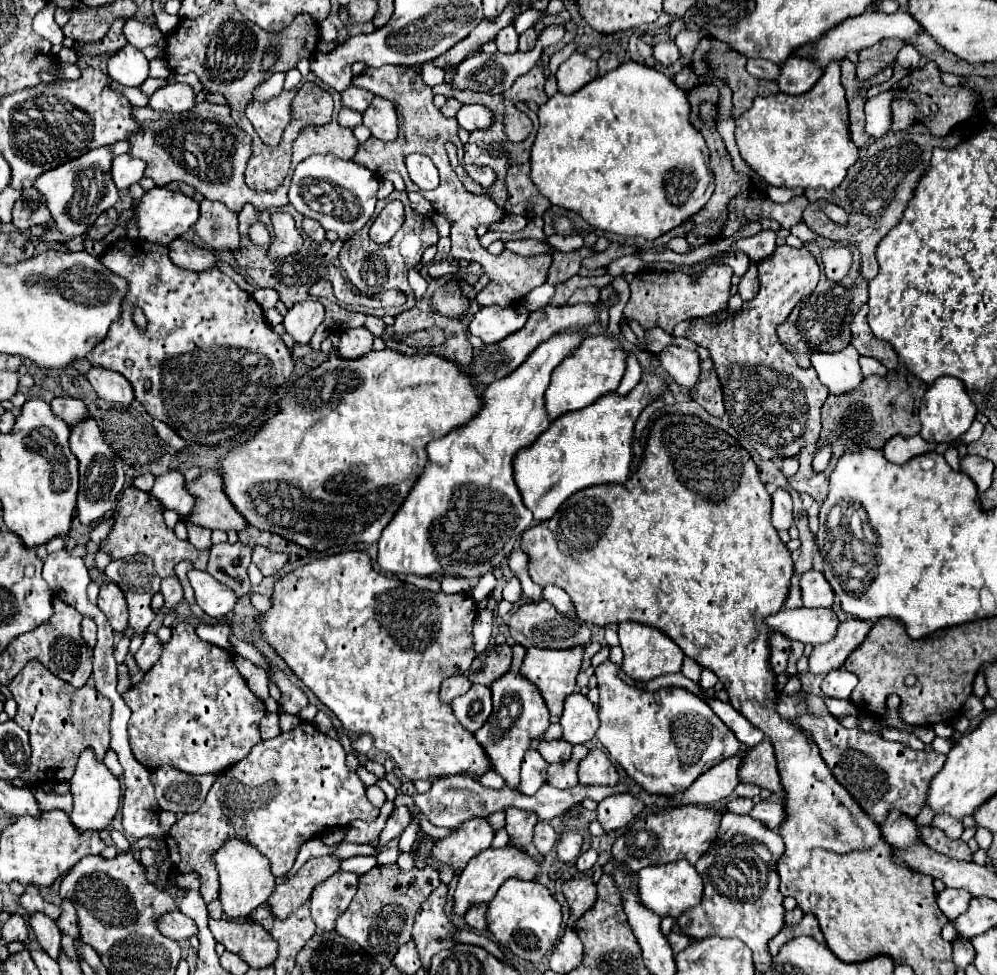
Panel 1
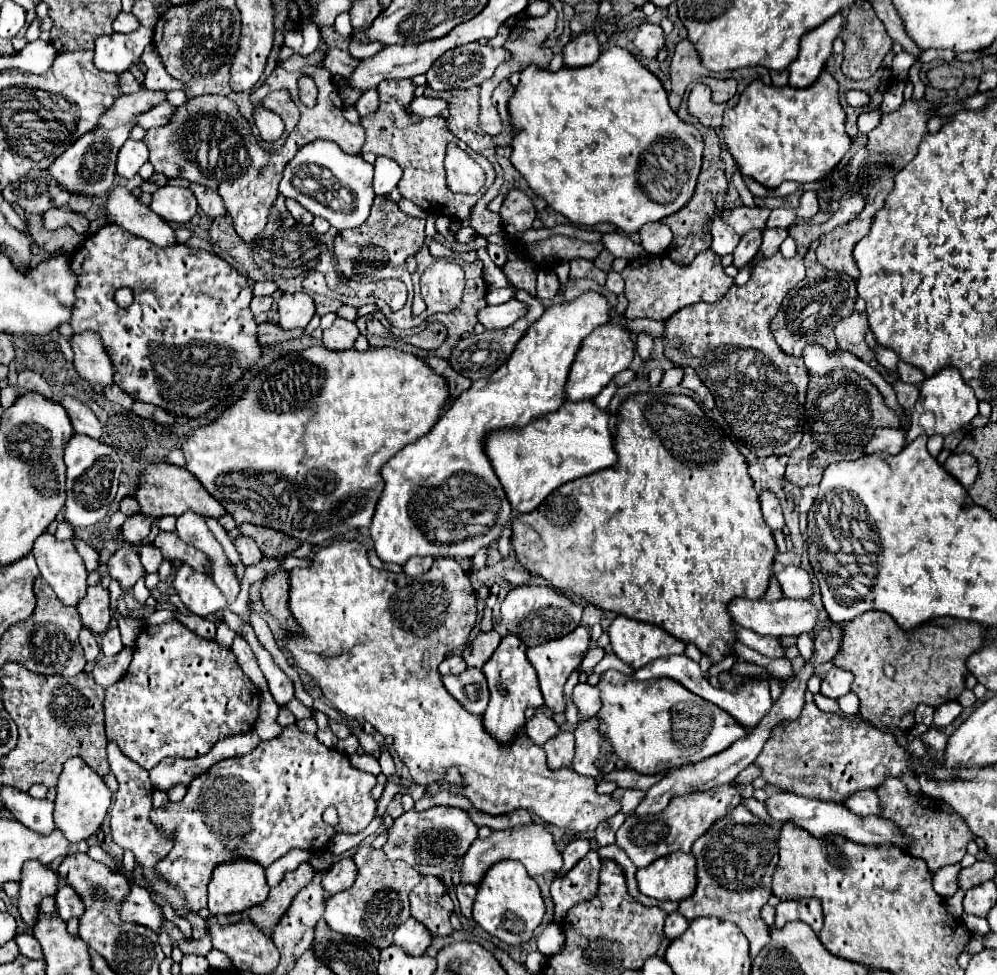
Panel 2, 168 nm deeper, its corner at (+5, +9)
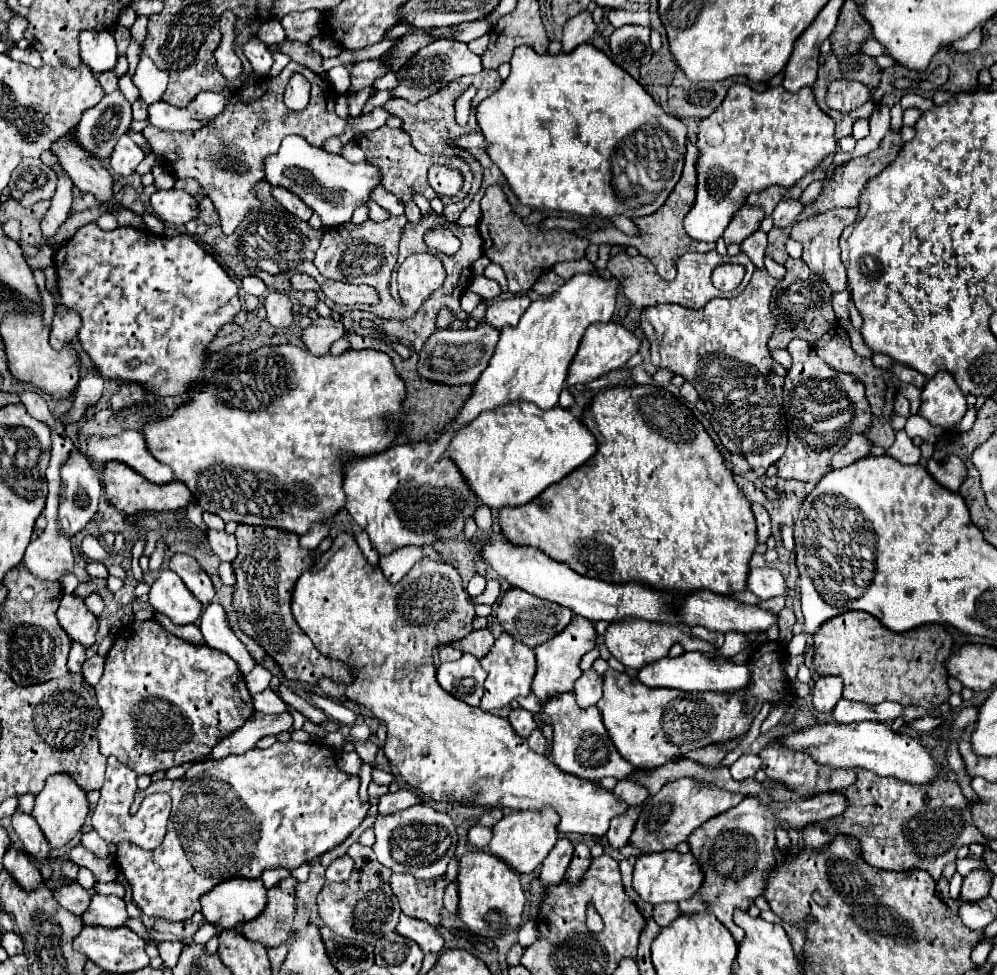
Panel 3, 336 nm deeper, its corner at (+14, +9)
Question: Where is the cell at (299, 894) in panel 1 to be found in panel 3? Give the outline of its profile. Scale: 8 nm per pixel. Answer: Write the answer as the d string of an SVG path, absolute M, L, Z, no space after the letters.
M288 877L268 889L268 905L264 913L260 913L256 921L244 923L240 927L240 933L250 941L262 943L264 947L278 947L286 943L296 915L294 887L296 879Z

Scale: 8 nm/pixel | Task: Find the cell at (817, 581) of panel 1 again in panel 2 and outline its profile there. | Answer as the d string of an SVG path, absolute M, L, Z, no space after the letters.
M785 567L781 575L775 575L781 583L783 595L793 599L809 599L813 595L813 579L811 573L803 567Z

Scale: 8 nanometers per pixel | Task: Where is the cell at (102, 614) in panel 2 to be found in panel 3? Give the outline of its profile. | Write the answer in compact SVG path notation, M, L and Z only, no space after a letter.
M62 595L60 607L56 611L60 627L66 631L66 635L72 641L78 641L86 649L94 645L96 631L98 631L98 619L86 609L84 601L76 595Z

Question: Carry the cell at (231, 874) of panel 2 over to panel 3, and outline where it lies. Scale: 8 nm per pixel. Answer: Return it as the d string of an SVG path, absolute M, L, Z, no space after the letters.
M236 877L224 881L200 899L202 915L220 929L234 929L240 923L256 919L266 907L266 887L262 881L244 881Z

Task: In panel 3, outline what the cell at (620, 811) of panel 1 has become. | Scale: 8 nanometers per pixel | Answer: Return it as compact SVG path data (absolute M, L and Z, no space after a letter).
M618 781L614 787L614 795L622 801L626 801L628 805L642 805L648 797L648 789L644 789L644 785L636 783L636 781Z

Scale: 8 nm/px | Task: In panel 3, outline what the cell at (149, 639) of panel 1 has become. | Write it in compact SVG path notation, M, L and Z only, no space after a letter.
M94 655L92 659L88 659L82 667L82 675L84 679L90 683L90 685L96 685L102 677L102 671L104 671L104 657L102 655Z

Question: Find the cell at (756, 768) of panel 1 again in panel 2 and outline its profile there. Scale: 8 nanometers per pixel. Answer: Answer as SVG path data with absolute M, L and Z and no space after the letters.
M805 703L799 719L785 721L773 729L763 751L757 755L755 765L771 785L793 789L801 783L801 791L793 793L821 797L823 801L833 803L845 803L845 799L857 791L877 789L889 777L901 779L909 795L921 793L913 771L911 751L897 745L891 733L869 725L849 725L837 713L825 713L815 703Z

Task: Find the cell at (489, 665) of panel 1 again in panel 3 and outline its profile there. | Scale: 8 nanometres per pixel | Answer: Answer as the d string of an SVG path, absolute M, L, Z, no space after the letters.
M480 629L480 631L472 631L468 637L456 641L452 645L462 653L470 653L470 655L482 659L492 649L494 637L492 637L492 633L488 629Z

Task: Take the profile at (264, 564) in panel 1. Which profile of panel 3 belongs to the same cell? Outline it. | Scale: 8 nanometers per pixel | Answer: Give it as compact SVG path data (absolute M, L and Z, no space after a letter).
M208 531L208 545L220 557L220 561L236 559L236 537L226 531Z

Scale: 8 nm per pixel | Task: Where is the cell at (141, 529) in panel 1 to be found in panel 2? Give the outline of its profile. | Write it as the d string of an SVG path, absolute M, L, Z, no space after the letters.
M161 531L161 533L155 537L153 545L155 545L157 549L161 549L161 553L163 553L165 559L183 561L183 563L191 565L191 567L197 569L197 571L205 571L207 557L205 557L201 551L193 549L193 545L181 543L179 537L177 537L177 531L171 531L171 533Z

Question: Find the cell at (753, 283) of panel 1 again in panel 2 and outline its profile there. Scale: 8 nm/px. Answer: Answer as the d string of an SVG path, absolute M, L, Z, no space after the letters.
M749 231L741 237L735 253L733 253L733 265L737 269L743 269L759 251L761 247L761 231Z

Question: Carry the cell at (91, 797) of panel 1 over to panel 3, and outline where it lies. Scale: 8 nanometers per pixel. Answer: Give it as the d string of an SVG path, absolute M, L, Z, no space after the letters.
M64 773L52 775L46 779L44 789L36 795L36 803L34 809L30 813L36 823L40 825L46 841L50 843L50 847L64 847L84 825L84 819L88 815L88 801L86 801L86 791L80 789L70 777L64 777Z

